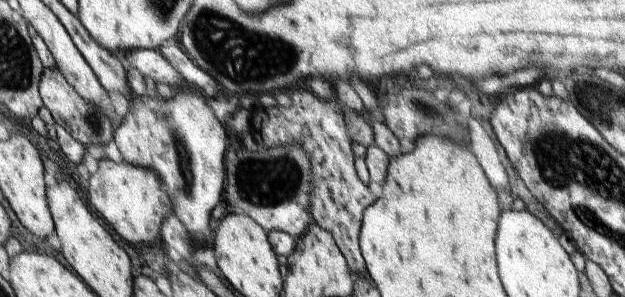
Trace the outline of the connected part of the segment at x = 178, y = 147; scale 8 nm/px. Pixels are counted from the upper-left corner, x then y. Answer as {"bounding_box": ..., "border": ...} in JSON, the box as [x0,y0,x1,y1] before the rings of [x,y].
{"bounding_box":[114,87,226,247],"border":[[[192,87],[174,88],[170,99],[158,94],[144,93],[133,95],[130,99],[129,111],[116,128],[114,141],[125,162],[135,166],[150,168],[157,173],[161,182],[167,187],[171,197],[174,213],[183,221],[196,247],[212,243],[210,216],[212,209],[222,201],[224,191],[224,153],[226,153],[226,131],[222,123],[216,119],[214,111],[208,107],[206,99],[200,91],[192,91]]]}

